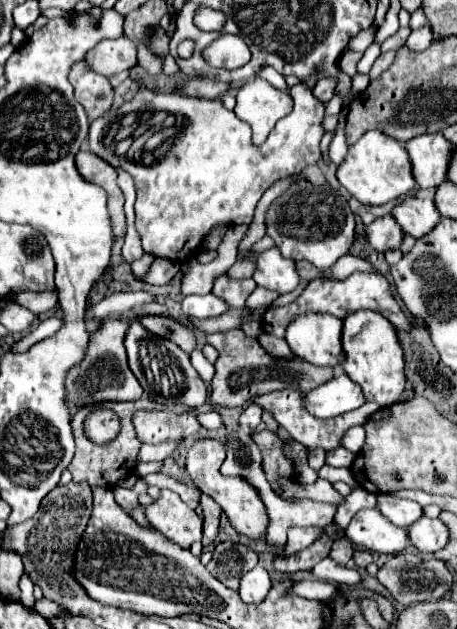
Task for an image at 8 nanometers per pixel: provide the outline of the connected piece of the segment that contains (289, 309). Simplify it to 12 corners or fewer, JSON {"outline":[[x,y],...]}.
{"outline":[[380,273],[314,279],[294,303],[264,313],[266,333],[284,337],[302,313],[344,319],[370,309],[398,331],[410,321]]}

